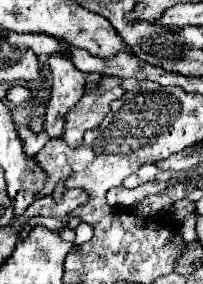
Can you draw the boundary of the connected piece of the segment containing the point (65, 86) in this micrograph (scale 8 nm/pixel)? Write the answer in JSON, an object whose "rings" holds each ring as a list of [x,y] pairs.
{"rings":[[[66,53],[50,55],[48,65],[52,73],[52,93],[46,109],[46,133],[50,137],[60,137],[64,115],[82,97],[84,83],[96,79],[96,75],[84,75],[78,71]]]}

